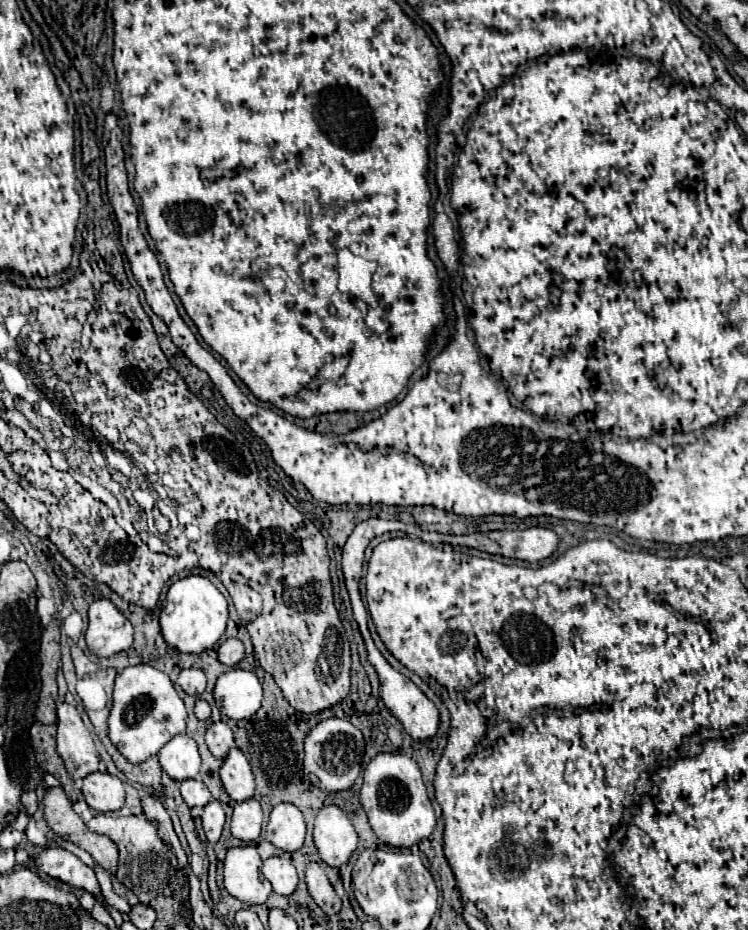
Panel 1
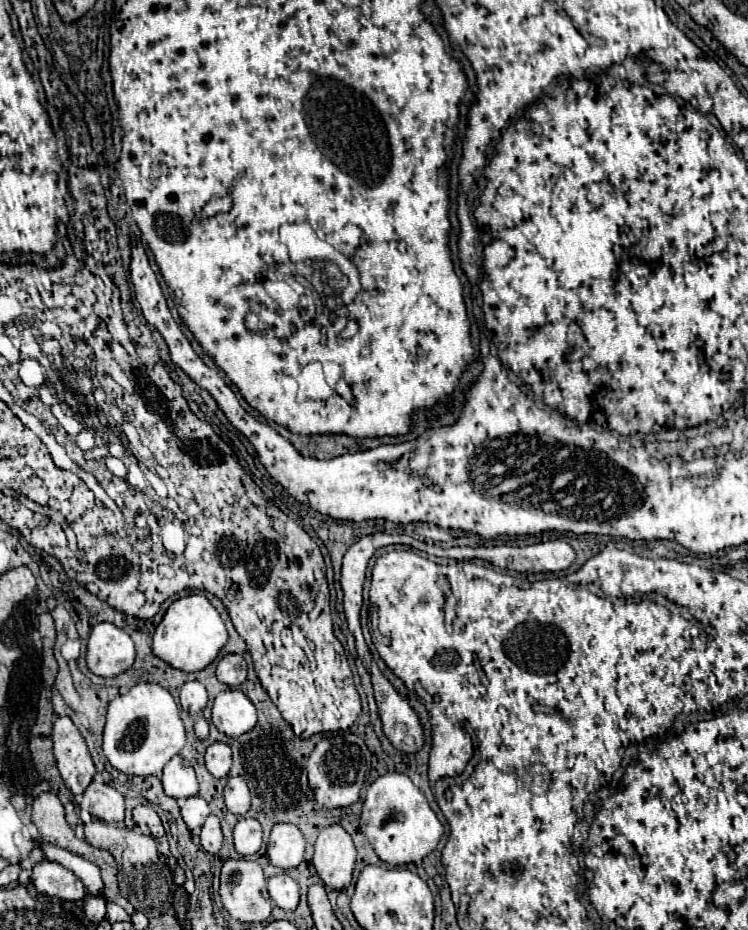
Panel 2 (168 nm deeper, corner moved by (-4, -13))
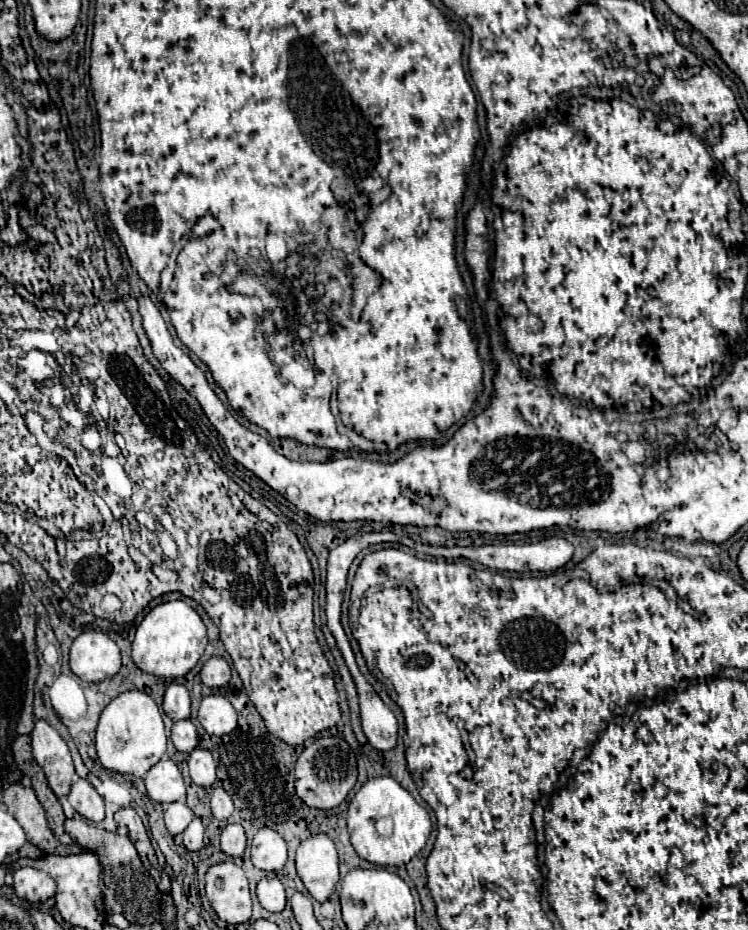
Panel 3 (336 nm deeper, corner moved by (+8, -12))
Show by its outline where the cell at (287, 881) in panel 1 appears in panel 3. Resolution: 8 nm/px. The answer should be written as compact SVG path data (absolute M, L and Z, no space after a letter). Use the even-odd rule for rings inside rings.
M273 874L261 878L257 884L257 898L265 910L281 912L285 908L285 888L281 880Z

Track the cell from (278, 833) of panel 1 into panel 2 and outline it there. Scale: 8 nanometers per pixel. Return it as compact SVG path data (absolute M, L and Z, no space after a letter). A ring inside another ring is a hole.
M277 823L271 829L267 855L275 867L279 869L297 867L303 861L303 853L305 853L305 837L299 827L291 823Z

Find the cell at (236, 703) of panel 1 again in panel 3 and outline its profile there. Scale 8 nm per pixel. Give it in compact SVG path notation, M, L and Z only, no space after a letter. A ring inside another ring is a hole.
M211 694L201 700L199 722L213 736L225 736L237 726L237 712L221 694Z

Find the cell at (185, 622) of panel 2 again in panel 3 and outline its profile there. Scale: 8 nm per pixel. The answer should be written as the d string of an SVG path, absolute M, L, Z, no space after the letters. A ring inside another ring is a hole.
M171 600L155 606L137 626L131 646L133 648L131 658L143 672L153 674L157 678L173 680L185 676L199 662L205 646L207 646L207 632L199 614L183 600Z

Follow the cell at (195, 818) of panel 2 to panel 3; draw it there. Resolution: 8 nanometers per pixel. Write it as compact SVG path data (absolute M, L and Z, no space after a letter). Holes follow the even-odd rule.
M171 802L165 808L165 826L173 836L181 834L191 820L193 820L193 812L187 808L185 802Z

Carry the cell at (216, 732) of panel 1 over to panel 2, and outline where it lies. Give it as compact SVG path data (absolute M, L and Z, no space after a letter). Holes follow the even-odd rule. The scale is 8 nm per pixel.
M219 741L209 745L207 753L205 753L205 763L207 763L207 769L209 769L211 775L227 777L229 769L231 769L231 763L233 763L229 745L227 743L219 743Z

